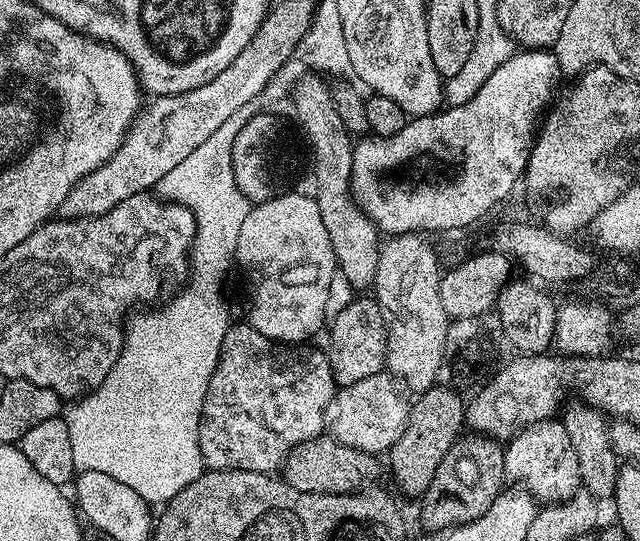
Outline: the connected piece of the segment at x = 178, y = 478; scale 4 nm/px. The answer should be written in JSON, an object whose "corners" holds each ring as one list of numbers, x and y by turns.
{"corners":[[253,104,236,111,188,159,183,160,168,175,160,179,156,193,161,200,188,207,196,223,194,246,188,258,190,286,182,289,163,309,151,313,135,312,125,322,122,350,104,383,100,383,74,405,65,410,68,435,72,435,72,459,79,470,102,471,112,479,132,488,151,506,158,507,172,500,204,472,200,455,200,419,206,392,218,366,224,335,230,329,232,318,218,294,222,276,235,264,236,243,240,227,252,208,252,203,236,187,232,171,232,147,236,135,256,112]]}

